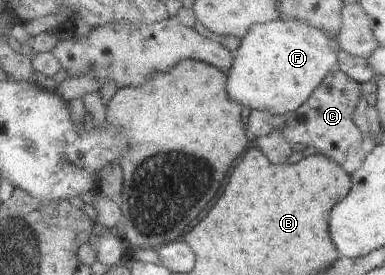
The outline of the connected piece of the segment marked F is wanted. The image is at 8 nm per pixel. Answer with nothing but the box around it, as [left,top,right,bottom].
[227,19,342,115]

